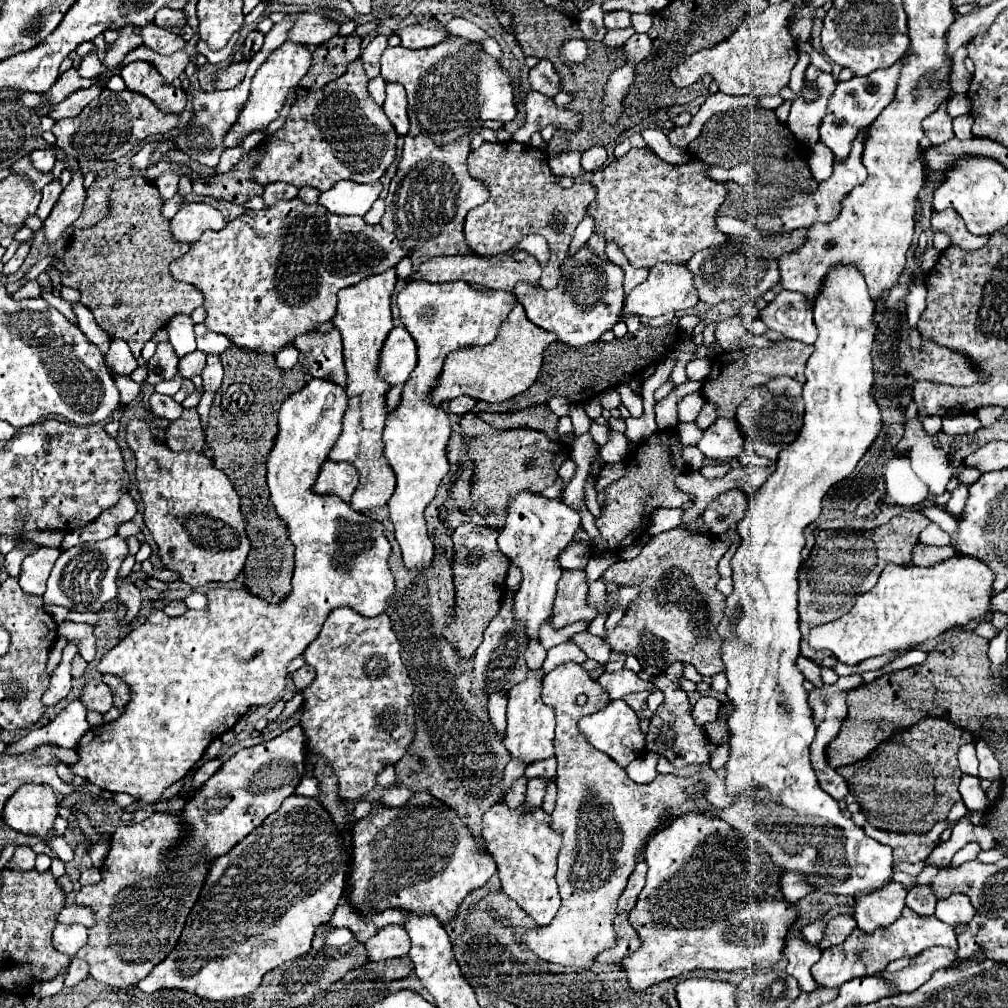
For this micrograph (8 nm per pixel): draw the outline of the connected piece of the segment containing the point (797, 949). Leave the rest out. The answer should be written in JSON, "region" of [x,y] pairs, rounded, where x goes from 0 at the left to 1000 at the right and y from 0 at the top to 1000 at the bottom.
{"region":[[[786,925],[782,929],[782,935],[780,935],[780,940],[778,940],[778,948],[782,950],[782,958],[780,958],[780,964],[790,970],[792,978],[796,984],[808,984],[812,982],[812,974],[806,970],[804,966],[804,960],[806,956],[810,956],[813,952],[813,942],[812,938],[808,937],[800,937],[796,931],[794,931],[794,925]]]}

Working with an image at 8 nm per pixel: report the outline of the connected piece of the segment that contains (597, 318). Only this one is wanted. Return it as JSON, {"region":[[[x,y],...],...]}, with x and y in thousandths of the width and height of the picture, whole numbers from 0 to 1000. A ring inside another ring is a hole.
{"region":[[[581,244],[573,248],[569,256],[560,258],[558,278],[552,286],[528,286],[524,282],[514,282],[510,286],[512,296],[518,300],[522,313],[532,323],[550,329],[556,339],[565,343],[579,343],[595,337],[595,333],[605,327],[615,317],[615,308],[619,300],[619,270],[607,260],[599,260],[589,254]]]}

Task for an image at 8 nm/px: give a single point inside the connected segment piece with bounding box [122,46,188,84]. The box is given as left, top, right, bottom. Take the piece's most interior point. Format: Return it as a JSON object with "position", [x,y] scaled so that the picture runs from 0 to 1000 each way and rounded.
{"position":[169,66]}

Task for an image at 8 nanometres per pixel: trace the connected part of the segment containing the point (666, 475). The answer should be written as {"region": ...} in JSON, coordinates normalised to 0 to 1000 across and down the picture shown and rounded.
{"region":[[[653,427],[647,431],[633,444],[633,460],[621,458],[621,472],[599,486],[601,502],[597,506],[597,512],[591,516],[591,522],[597,534],[603,538],[601,546],[613,548],[635,536],[641,530],[645,510],[651,504],[675,504],[679,498],[687,496],[687,492],[671,484],[671,472],[675,472],[675,468],[681,468],[677,438],[671,433],[671,427]]]}

